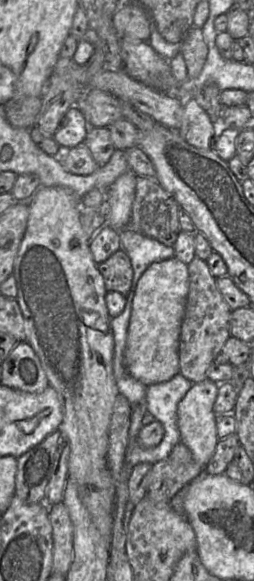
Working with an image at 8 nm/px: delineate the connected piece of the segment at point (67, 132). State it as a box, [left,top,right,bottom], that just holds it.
[53,106,90,150]

